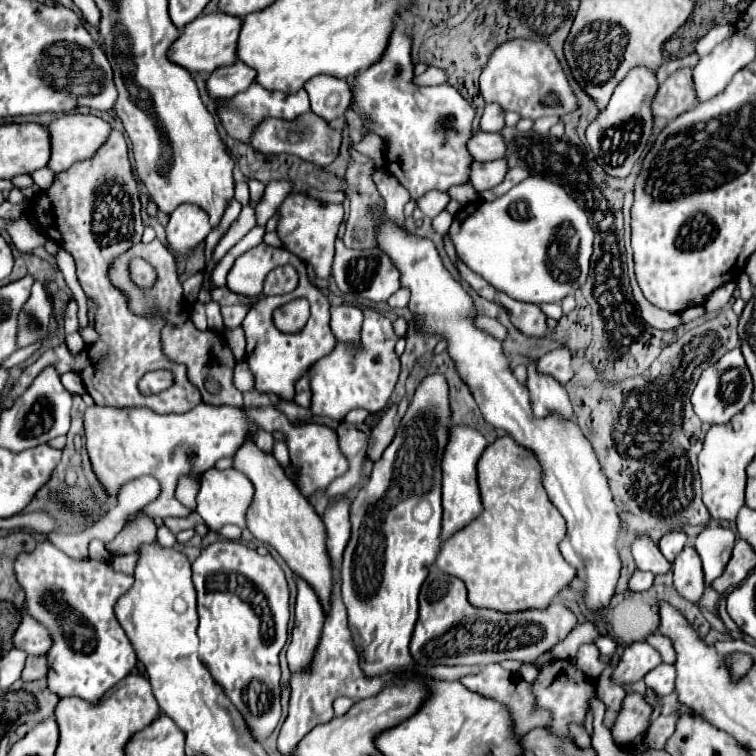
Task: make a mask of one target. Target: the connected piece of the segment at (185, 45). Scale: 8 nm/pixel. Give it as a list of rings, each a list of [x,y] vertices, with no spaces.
[[[225,13],[201,15],[193,19],[189,25],[185,25],[177,41],[173,41],[173,45],[169,47],[167,57],[169,61],[185,67],[191,73],[199,73],[199,71],[211,73],[223,65],[233,65],[233,61],[237,61],[235,51],[237,51],[239,31],[241,31],[241,19],[233,15],[225,15]]]

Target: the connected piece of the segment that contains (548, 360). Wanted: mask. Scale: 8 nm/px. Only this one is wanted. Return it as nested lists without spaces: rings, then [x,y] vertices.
[[[559,347],[537,361],[537,371],[543,375],[551,375],[553,379],[561,381],[561,385],[565,385],[573,377],[571,357],[573,353],[567,347]]]

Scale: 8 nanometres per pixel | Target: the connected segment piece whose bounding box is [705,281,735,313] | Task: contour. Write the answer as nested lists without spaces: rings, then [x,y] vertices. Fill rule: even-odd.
[[[733,281],[723,283],[721,287],[717,287],[717,289],[707,297],[707,301],[705,301],[707,313],[719,311],[723,305],[727,305],[729,299],[731,299],[731,295],[733,295],[733,291],[735,291],[735,283],[733,283]]]

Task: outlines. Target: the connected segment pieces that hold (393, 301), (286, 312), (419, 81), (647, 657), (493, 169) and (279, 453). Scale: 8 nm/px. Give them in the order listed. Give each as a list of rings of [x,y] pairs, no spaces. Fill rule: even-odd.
[[[401,287],[388,299],[388,304],[392,308],[403,308],[408,305],[409,299],[410,291],[407,288]]]
[[[293,299],[273,311],[273,323],[283,333],[297,333],[303,329],[310,317],[310,305],[307,299]]]
[[[429,67],[423,75],[415,77],[413,83],[425,87],[425,85],[439,85],[439,83],[445,83],[445,79],[447,79],[447,77],[445,77],[445,71],[437,69],[437,67]]]
[[[631,643],[623,649],[623,655],[613,669],[611,681],[615,685],[637,683],[659,663],[661,663],[661,657],[649,643]]]
[[[503,159],[489,161],[489,163],[473,163],[469,181],[475,187],[475,191],[481,193],[485,189],[499,185],[503,181],[505,173],[507,173],[507,161],[503,161]]]
[[[275,441],[275,445],[273,445],[273,457],[277,461],[281,461],[283,467],[289,465],[289,453],[287,453],[287,445],[283,441]]]

